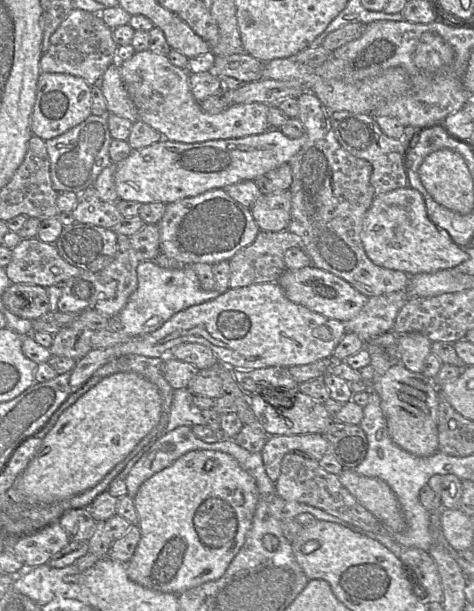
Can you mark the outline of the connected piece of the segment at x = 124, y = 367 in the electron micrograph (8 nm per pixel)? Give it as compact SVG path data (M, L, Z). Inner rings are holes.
M129 354L115 358L95 371L93 376L78 390L73 391L69 397L52 414L46 425L35 435L43 438L55 425L61 414L72 406L93 386L98 384L104 377L120 372L135 372L153 384L155 384L162 397L162 410L159 421L152 432L161 432L168 424L173 400L174 389L164 376L165 360L161 357L147 357L143 355Z

